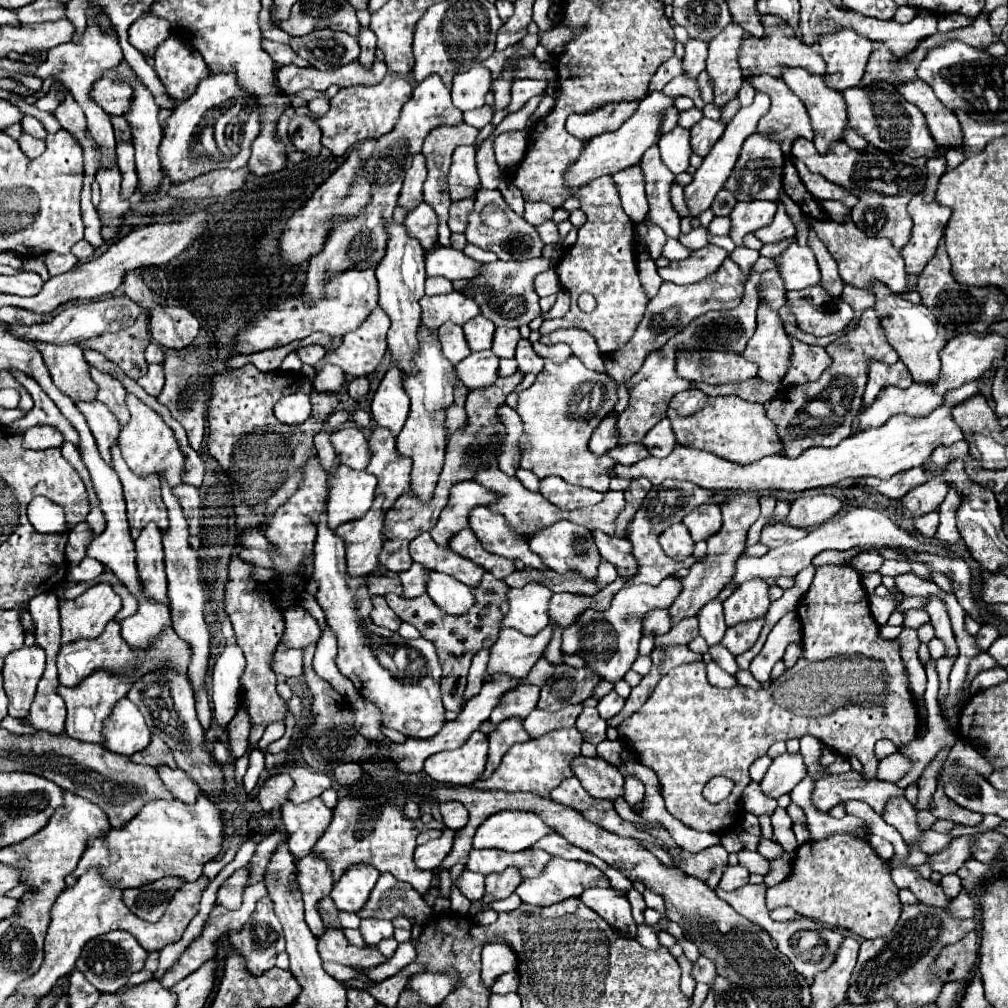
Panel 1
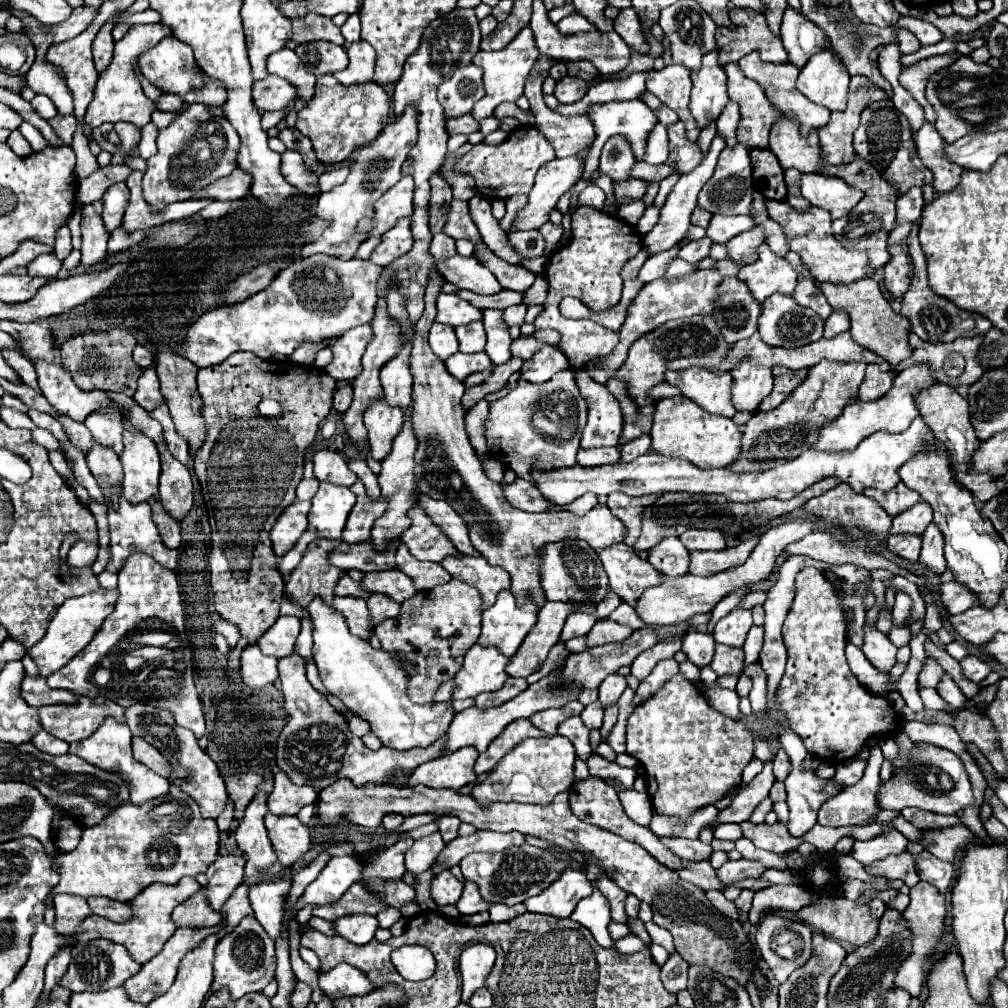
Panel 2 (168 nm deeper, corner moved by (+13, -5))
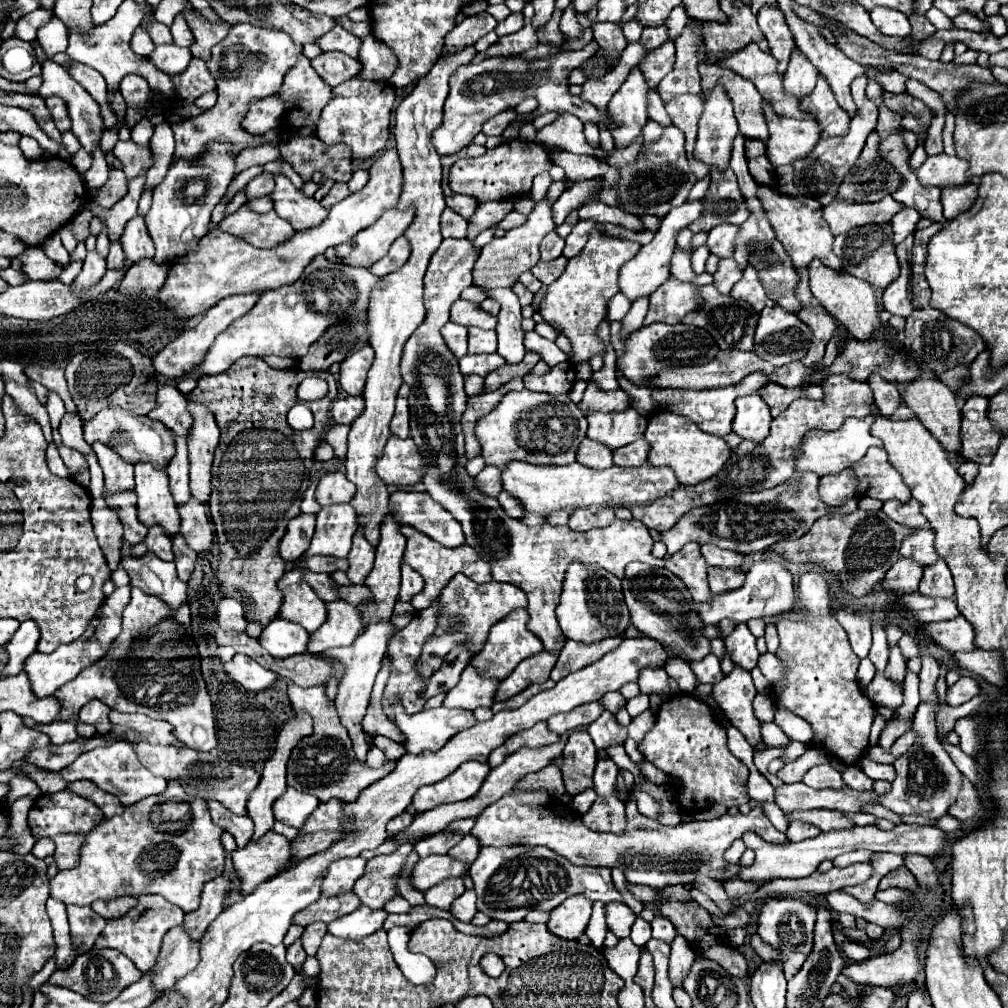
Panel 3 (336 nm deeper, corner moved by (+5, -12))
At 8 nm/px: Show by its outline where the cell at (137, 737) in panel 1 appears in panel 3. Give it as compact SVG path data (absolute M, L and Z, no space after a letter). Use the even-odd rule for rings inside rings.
M116 741L108 747L98 747L88 753L82 753L72 765L68 765L66 769L62 769L58 773L40 771L40 767L36 767L32 763L24 763L22 767L24 767L22 771L40 787L42 793L58 793L58 791L66 789L68 783L86 779L86 781L92 781L94 785L98 785L102 791L114 793L120 799L120 803L126 807L148 795L158 795L166 789L166 779L156 777L146 767L142 767L142 763L138 761L138 757L134 753L134 745L130 741Z

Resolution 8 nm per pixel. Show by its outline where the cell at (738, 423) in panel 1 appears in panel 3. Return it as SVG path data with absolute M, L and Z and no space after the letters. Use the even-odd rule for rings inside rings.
M656 413L654 417L650 417L648 427L644 431L644 439L650 445L650 465L670 467L676 473L680 485L698 485L700 481L716 475L716 471L724 467L728 455L732 453L722 437L704 435L696 425L692 425L690 419L684 419L676 413Z

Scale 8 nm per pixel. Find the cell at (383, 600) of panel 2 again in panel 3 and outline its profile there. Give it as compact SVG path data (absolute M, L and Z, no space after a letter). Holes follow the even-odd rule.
M390 621L372 623L372 625L360 635L360 639L356 639L350 647L337 648L335 656L330 656L330 651L319 654L329 659L337 658L346 666L346 675L344 675L340 687L338 687L338 695L336 695L336 699L334 699L334 707L336 707L336 713L338 713L338 717L340 717L340 723L346 727L348 737L352 739L352 747L354 747L356 759L358 759L360 763L366 761L366 753L368 753L366 733L362 731L362 719L364 719L364 715L366 715L370 691L372 691L374 679L376 679L376 673L380 671L380 663L382 663L382 657L384 657L384 651L386 651L390 633L392 633L392 623L390 623Z

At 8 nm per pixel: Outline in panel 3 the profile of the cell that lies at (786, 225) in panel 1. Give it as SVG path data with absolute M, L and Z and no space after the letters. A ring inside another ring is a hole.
M732 257L720 259L718 269L716 269L716 273L712 275L712 277L714 277L712 283L716 285L716 289L718 289L720 295L728 295L730 289L734 287L734 283L740 279L740 275L742 275L742 271L736 267L736 261L734 261Z

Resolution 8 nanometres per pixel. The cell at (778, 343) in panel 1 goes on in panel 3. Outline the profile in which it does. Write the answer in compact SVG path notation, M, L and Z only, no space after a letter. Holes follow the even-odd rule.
M758 393L736 399L736 417L732 421L732 431L742 439L762 443L770 431L770 411Z

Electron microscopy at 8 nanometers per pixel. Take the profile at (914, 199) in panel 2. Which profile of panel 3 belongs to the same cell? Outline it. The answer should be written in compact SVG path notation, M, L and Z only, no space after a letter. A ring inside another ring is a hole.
M904 207L902 211L898 211L898 213L892 217L892 221L890 221L892 233L894 233L892 243L898 245L900 241L904 241L904 239L914 231L918 219L920 219L920 213L918 213L916 209L912 209L912 207Z

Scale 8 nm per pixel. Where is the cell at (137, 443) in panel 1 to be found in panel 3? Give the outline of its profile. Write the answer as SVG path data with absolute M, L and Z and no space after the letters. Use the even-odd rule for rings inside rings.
M138 463L136 473L136 495L138 495L138 519L146 525L160 525L164 533L174 537L180 531L178 507L170 495L166 471L152 467L150 463Z

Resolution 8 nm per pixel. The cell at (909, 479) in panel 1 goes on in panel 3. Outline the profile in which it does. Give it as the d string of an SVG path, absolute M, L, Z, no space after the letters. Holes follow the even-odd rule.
M910 499L908 503L900 503L900 501L886 501L882 511L896 523L912 527L912 529L920 529L926 525L924 515L920 513L920 503L916 499Z

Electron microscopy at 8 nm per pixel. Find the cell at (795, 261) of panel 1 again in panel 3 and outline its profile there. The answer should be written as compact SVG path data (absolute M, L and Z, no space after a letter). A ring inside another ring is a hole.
M750 265L744 269L742 279L732 287L730 295L732 295L734 299L746 301L748 305L752 305L754 311L762 311L764 307L774 305L774 303L766 297L766 291L764 291L764 287L762 287L762 283L760 283L760 279L758 279L758 275L756 275L756 269L750 267Z

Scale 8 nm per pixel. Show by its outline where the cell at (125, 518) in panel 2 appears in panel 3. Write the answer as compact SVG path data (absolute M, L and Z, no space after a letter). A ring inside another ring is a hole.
M130 543L122 547L122 567L130 575L130 585L142 589L148 595L160 597L170 609L180 609L186 599L186 583L178 581L176 565L158 559L156 555L148 553L142 557L128 557L132 549Z

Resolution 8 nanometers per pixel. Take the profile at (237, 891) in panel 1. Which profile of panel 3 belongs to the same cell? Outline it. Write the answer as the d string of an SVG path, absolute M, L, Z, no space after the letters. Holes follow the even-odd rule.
M180 925L172 927L164 935L156 965L150 969L150 973L154 975L152 983L156 991L170 991L178 979L182 979L198 965L198 945L198 941L192 943L188 939L188 933Z

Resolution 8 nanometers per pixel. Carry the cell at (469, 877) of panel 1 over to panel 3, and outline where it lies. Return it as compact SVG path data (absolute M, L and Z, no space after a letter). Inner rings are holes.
M454 877L454 879L444 879L442 883L430 887L426 893L424 893L424 899L428 905L432 907L440 907L440 909L448 909L452 905L452 901L456 897L460 897L464 893L464 883L462 883L462 877Z

